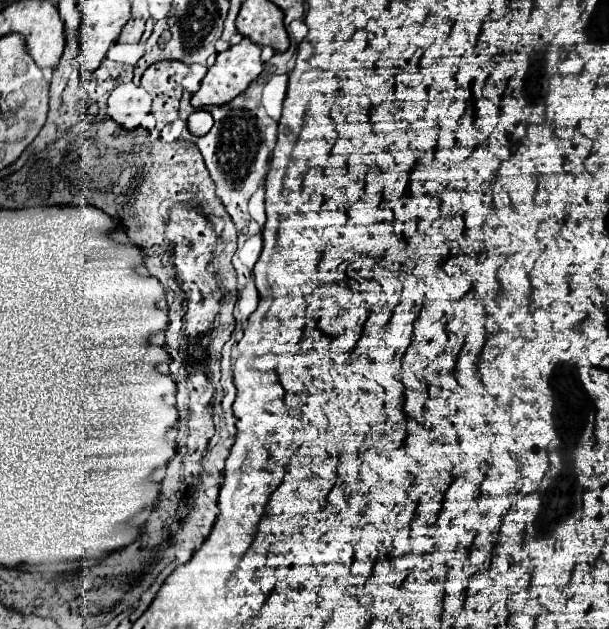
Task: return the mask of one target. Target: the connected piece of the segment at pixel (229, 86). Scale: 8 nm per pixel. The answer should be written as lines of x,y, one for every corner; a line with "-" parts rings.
242,39
240,45
234,45
234,47
230,47
228,51
224,51
216,57
216,63
208,69
198,93
194,93
192,99
190,99
192,107
202,109
202,107
208,107
208,105
230,103
234,97
242,95
248,89
248,85
262,73
262,69
264,69
264,65
260,61
260,47
256,47
250,39

